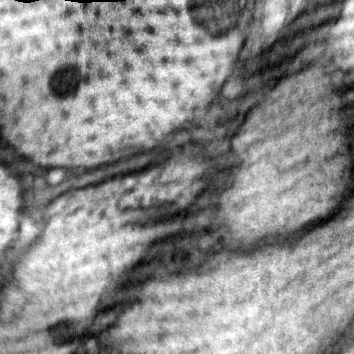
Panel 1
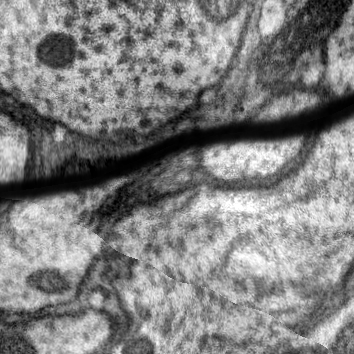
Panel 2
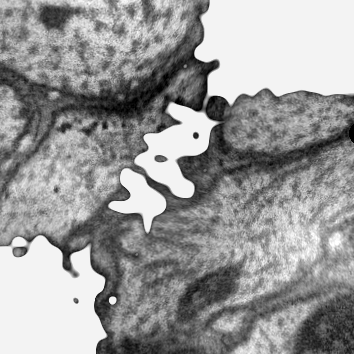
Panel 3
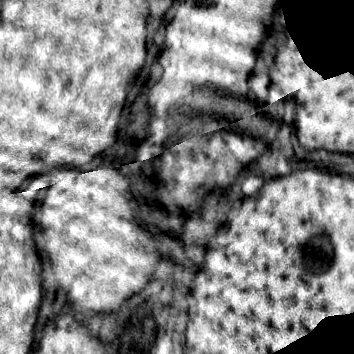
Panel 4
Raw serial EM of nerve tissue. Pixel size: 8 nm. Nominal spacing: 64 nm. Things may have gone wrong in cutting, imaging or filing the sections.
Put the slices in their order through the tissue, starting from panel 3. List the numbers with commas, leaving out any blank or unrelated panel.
3, 1, 2, 4

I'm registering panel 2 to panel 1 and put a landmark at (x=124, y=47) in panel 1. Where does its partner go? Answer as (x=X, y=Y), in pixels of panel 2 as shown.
(x=129, y=26)

